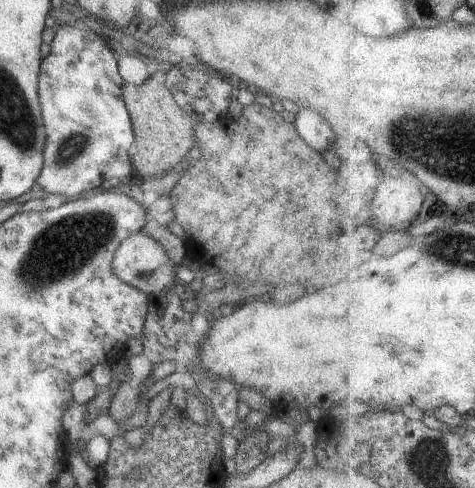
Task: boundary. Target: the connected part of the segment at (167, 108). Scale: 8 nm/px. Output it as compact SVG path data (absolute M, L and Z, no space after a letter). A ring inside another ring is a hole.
M150 77L138 86L123 82L122 100L134 135L130 162L135 173L150 179L171 172L194 146L193 126L196 118L177 106L164 84Z

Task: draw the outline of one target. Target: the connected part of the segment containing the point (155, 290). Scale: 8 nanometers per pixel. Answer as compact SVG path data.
M140 231L127 236L114 251L110 261L113 275L124 284L143 292L146 296L158 295L170 291L177 283L175 265L166 256L163 248Z

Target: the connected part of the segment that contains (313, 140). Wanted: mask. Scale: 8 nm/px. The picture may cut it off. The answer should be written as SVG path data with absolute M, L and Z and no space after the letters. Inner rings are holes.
M301 108L295 114L292 126L297 133L313 150L319 150L321 154L330 154L329 149L335 134L331 131L329 124L315 110Z

